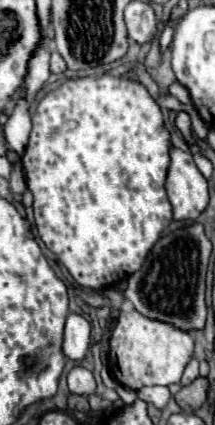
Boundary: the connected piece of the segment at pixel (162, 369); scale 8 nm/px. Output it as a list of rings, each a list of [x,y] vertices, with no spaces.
[[[128,310],[120,312],[118,322],[112,330],[110,368],[116,374],[118,382],[132,390],[156,384],[170,386],[174,382],[180,382],[180,376],[192,358],[192,350],[194,340],[190,332],[176,330],[176,326],[168,326],[168,322],[144,318],[138,310]]]

